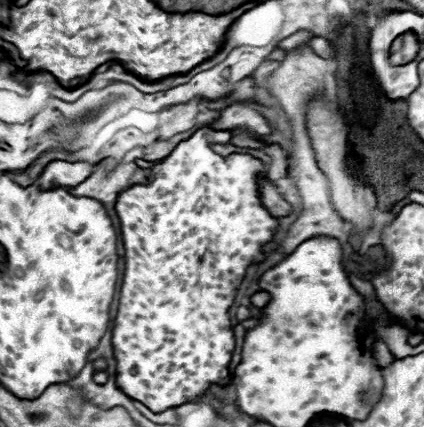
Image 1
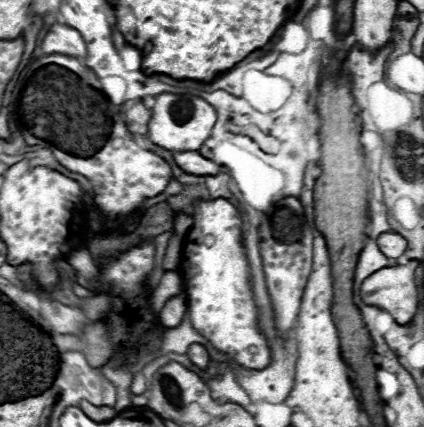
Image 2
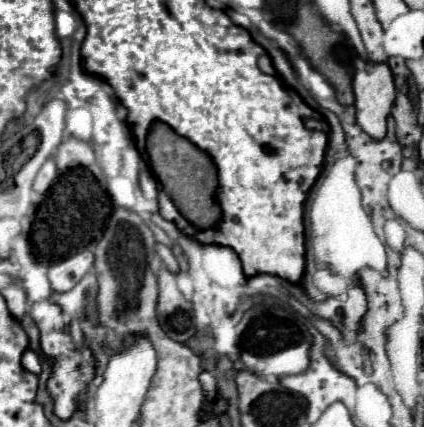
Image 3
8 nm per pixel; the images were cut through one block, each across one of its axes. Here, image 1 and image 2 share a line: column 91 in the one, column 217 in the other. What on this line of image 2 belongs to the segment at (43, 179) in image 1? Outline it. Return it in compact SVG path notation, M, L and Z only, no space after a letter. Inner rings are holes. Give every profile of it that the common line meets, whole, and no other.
M198 152L196 154L176 154L174 160L184 172L188 172L192 176L216 176L224 170L220 164L216 164L212 160L206 160Z

